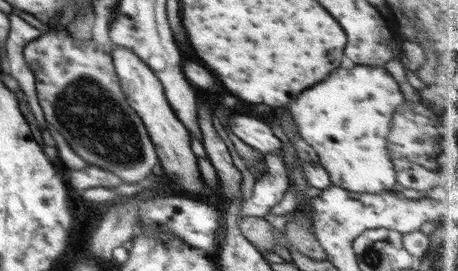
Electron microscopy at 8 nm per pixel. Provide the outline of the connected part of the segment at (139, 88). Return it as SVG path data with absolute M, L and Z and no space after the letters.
M113 46L110 56L113 59L122 92L124 92L128 104L134 108L134 112L140 116L146 126L148 136L150 136L159 161L168 176L167 179L180 186L183 193L187 191L196 193L205 189L206 185L202 182L196 155L190 148L190 131L172 110L158 76L144 65L144 62L129 48Z

